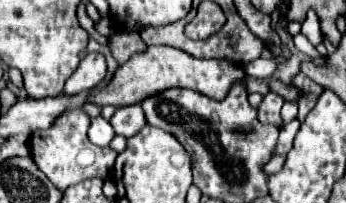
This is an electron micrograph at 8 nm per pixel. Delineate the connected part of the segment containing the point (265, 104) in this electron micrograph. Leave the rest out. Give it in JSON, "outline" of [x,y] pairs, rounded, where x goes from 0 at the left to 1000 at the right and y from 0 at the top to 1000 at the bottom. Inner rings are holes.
{"outline":[[[780,448],[763,478],[763,498],[751,507],[751,527],[746,527],[751,596],[757,606],[798,606],[809,626],[815,616],[815,586],[809,586],[809,527],[815,527],[815,507],[821,507],[821,488],[803,458]]]}

